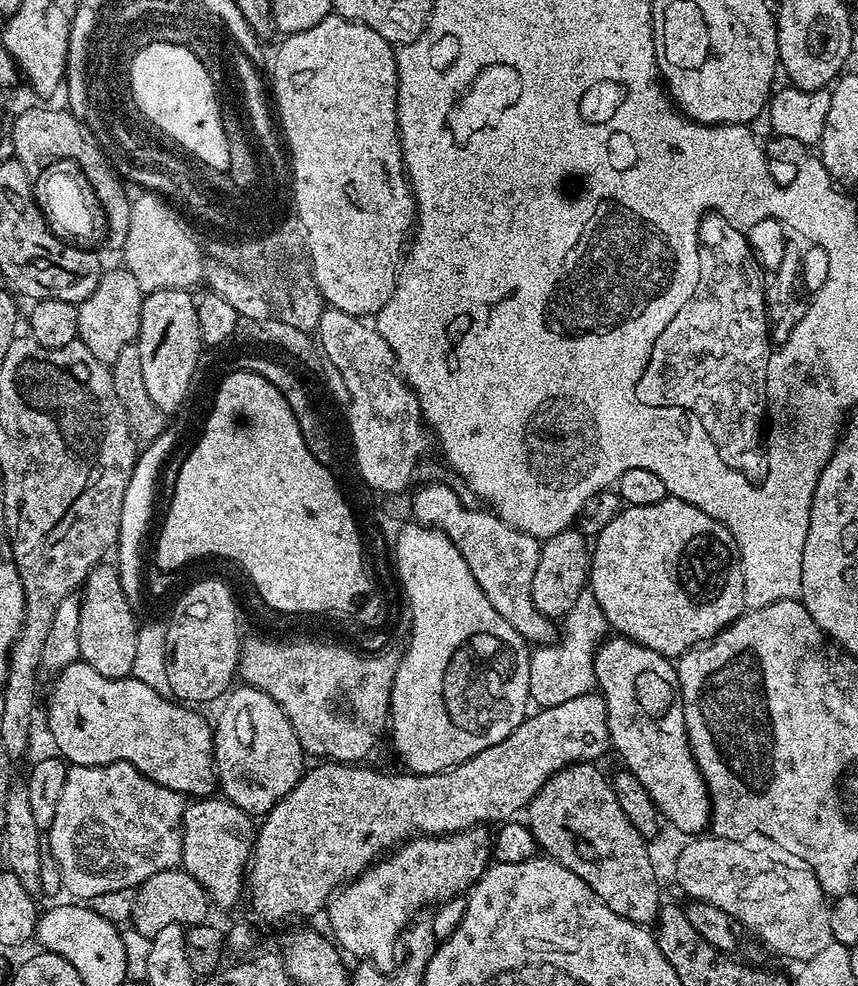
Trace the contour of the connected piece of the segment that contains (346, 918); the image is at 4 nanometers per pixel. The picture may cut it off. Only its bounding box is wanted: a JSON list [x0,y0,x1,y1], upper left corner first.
[326,826,494,970]

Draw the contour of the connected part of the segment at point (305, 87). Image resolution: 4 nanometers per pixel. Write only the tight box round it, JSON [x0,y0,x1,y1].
[270,15,416,318]

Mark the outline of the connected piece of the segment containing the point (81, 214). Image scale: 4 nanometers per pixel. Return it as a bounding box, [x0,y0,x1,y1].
[33,160,107,244]

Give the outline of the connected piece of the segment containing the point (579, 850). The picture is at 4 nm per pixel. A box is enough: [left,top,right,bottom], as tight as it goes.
[526,762,662,926]

